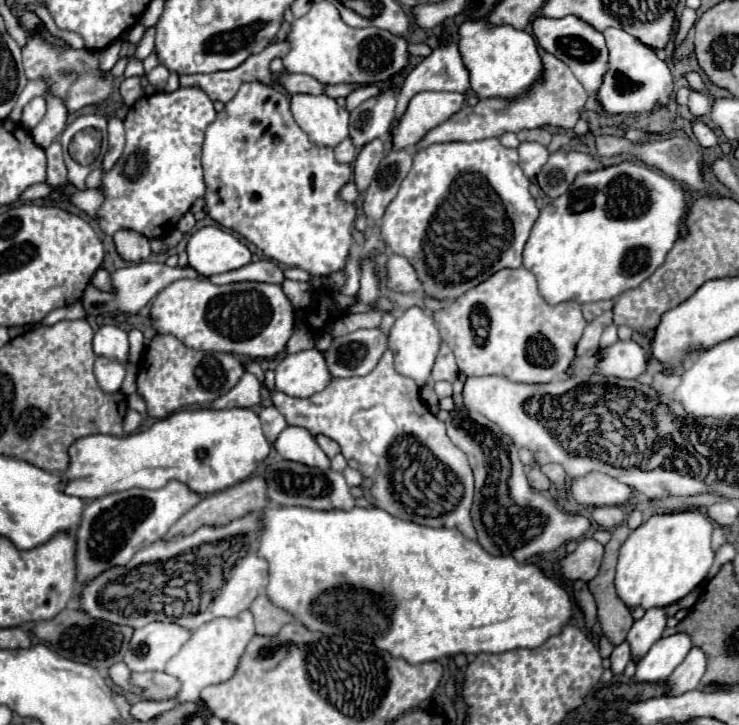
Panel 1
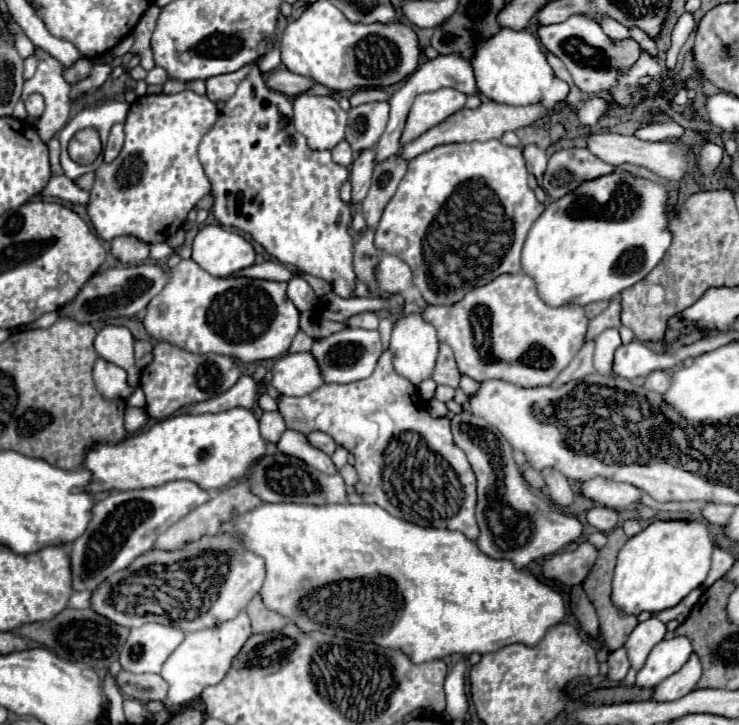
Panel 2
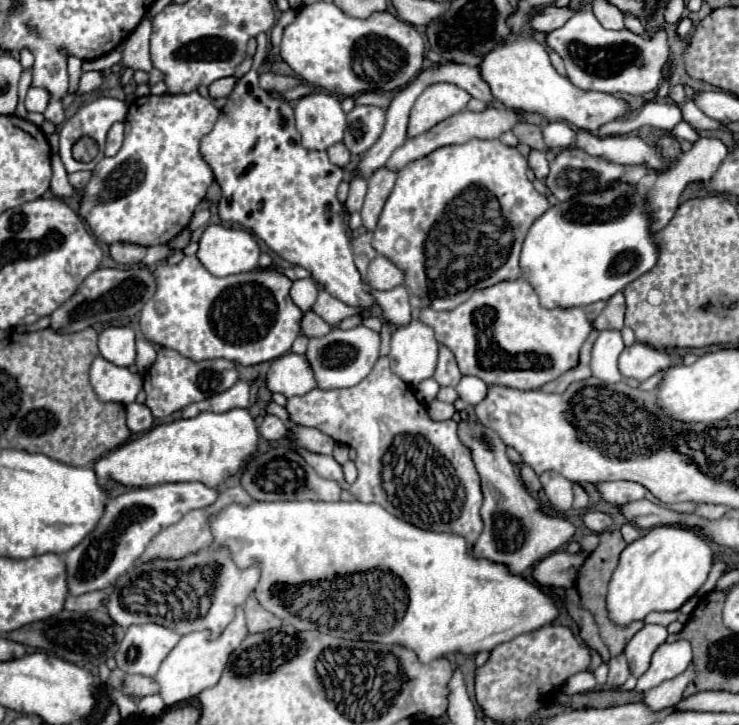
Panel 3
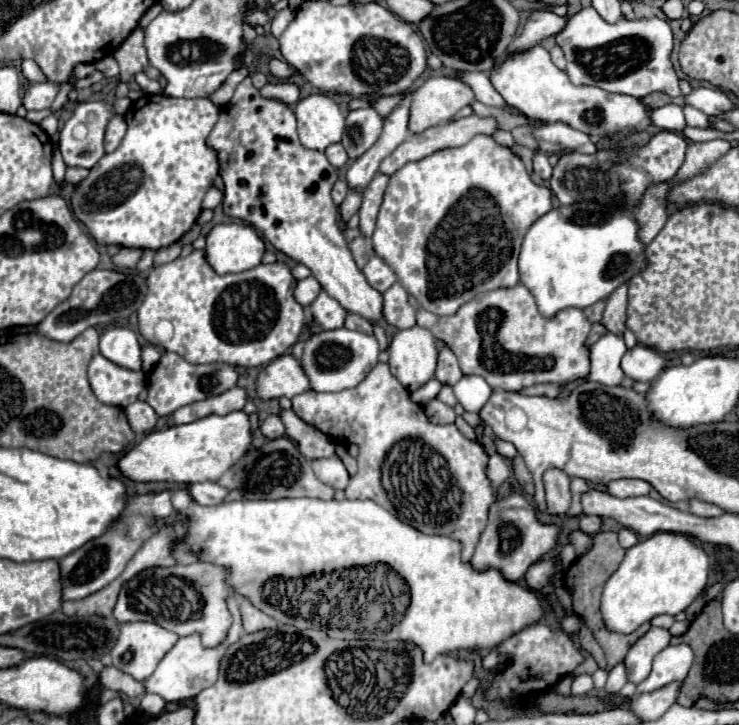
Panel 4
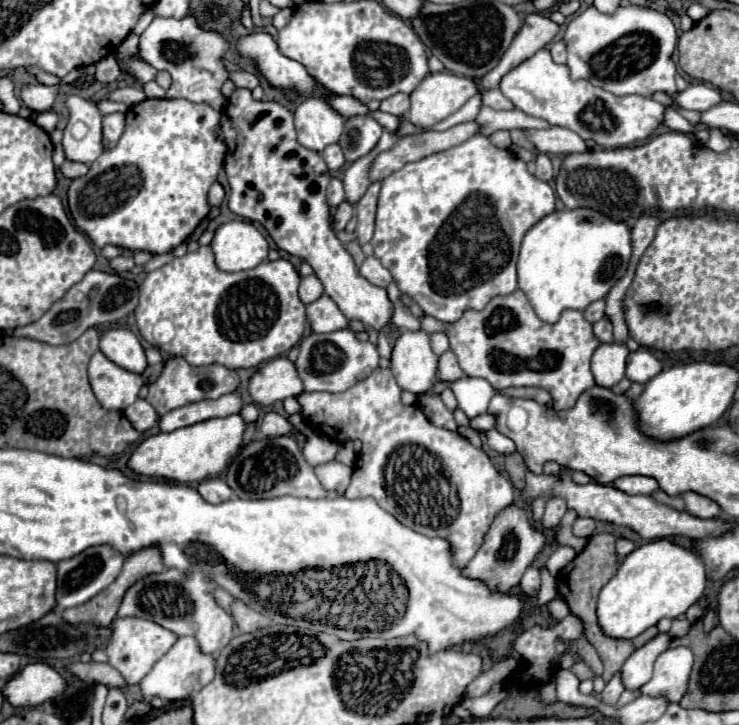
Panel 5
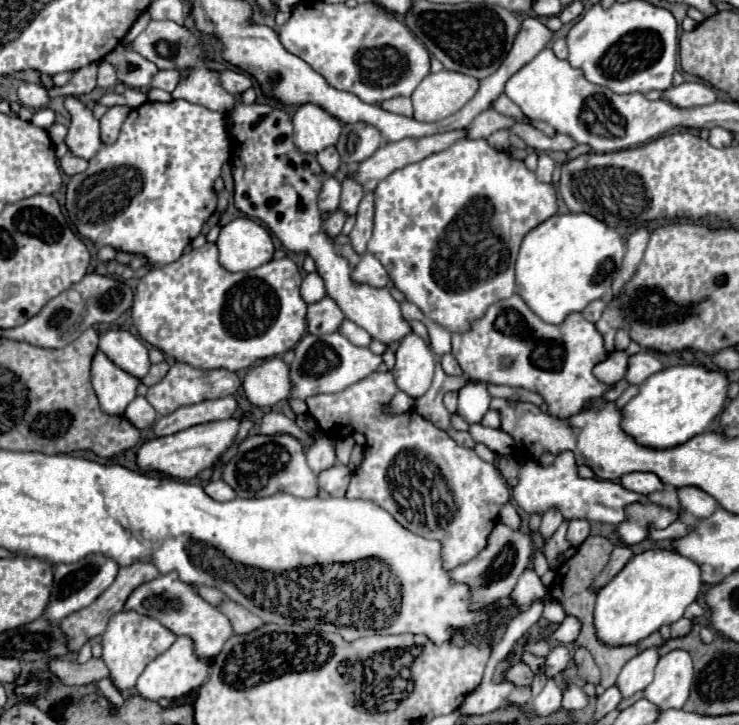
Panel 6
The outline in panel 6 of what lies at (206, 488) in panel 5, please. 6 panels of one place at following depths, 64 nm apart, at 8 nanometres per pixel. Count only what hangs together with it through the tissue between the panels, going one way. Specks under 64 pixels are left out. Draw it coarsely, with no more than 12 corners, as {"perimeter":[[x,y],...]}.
{"perimeter":[[220,478],[206,482],[204,492],[218,502],[236,498]]}

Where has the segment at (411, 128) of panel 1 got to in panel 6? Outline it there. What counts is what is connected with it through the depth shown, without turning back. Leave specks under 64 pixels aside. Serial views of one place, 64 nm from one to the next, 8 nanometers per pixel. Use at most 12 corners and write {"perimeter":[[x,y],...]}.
{"perimeter":[[460,72],[428,74],[412,94],[414,120],[438,122],[478,90]]}

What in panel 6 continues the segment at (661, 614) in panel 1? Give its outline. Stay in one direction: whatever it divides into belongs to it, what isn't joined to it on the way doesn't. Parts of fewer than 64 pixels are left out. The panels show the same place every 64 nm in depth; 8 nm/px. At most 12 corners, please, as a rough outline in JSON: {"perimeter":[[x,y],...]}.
{"perimeter":[[660,648],[642,650],[616,680],[624,698],[652,682]]}

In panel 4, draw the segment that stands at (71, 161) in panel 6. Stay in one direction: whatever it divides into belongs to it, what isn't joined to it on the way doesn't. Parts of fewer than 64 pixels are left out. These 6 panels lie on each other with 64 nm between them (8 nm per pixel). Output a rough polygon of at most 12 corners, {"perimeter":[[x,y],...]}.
{"perimeter":[[68,168],[66,182],[78,186],[86,176],[86,168]]}

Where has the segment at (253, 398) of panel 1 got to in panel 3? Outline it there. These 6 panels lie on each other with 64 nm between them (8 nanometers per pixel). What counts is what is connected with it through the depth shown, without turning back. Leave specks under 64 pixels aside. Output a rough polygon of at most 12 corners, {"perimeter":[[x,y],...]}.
{"perimeter":[[250,384],[186,406],[182,418],[250,406]]}

